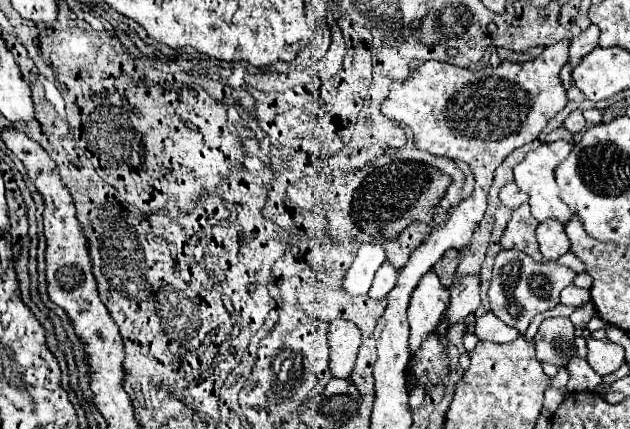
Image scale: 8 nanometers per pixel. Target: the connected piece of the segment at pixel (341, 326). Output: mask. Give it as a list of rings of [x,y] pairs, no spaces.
[[[334,320],[328,326],[328,344],[330,344],[330,372],[334,378],[348,378],[356,362],[356,350],[360,348],[360,330],[350,320]]]

